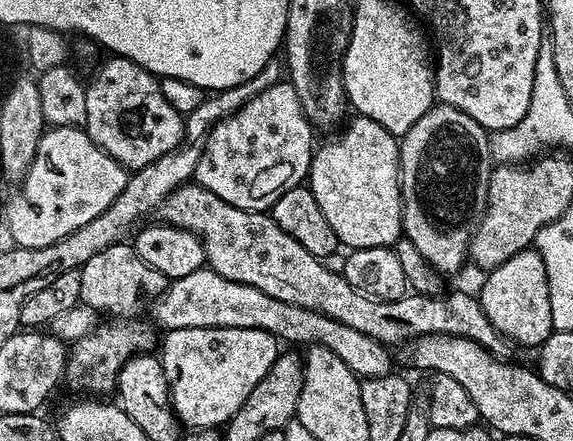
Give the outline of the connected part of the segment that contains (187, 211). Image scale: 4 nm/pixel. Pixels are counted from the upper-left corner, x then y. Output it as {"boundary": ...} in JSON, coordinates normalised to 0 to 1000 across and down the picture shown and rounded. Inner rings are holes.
{"boundary":[[[332,415],[316,420],[281,463],[277,492],[290,510],[304,510],[319,524],[333,524],[358,560],[358,601],[391,633],[435,644],[478,671],[494,687],[574,717],[592,732],[616,741],[674,787],[700,787],[729,764],[745,760],[787,760],[827,773],[871,812],[890,807],[890,776],[850,723],[838,680],[818,664],[778,662],[768,673],[747,673],[716,662],[688,683],[658,683],[639,664],[616,655],[606,642],[600,617],[572,610],[562,585],[543,578],[536,560],[515,551],[468,481],[447,483],[436,474],[403,469],[389,460],[382,442],[361,433],[361,424]]]}

